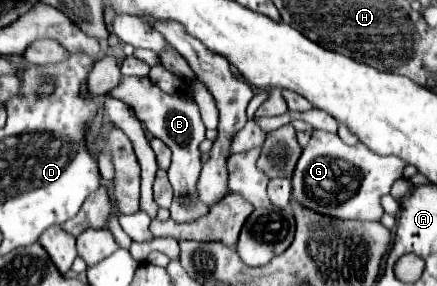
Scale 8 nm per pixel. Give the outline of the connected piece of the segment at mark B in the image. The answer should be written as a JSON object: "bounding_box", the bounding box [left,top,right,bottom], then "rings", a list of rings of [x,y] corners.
{"bounding_box":[112,77,210,221],"rings":[[[122,77],[120,85],[116,85],[116,91],[112,91],[114,97],[124,101],[128,107],[134,109],[136,117],[144,127],[164,141],[172,149],[172,165],[168,169],[168,179],[174,187],[174,201],[170,205],[172,219],[174,221],[194,221],[204,217],[210,209],[204,209],[200,201],[196,201],[196,181],[200,177],[200,151],[198,145],[206,139],[204,137],[204,123],[200,119],[198,105],[194,101],[184,101],[178,97],[170,97],[164,93],[158,85],[154,85],[148,77]]]}

